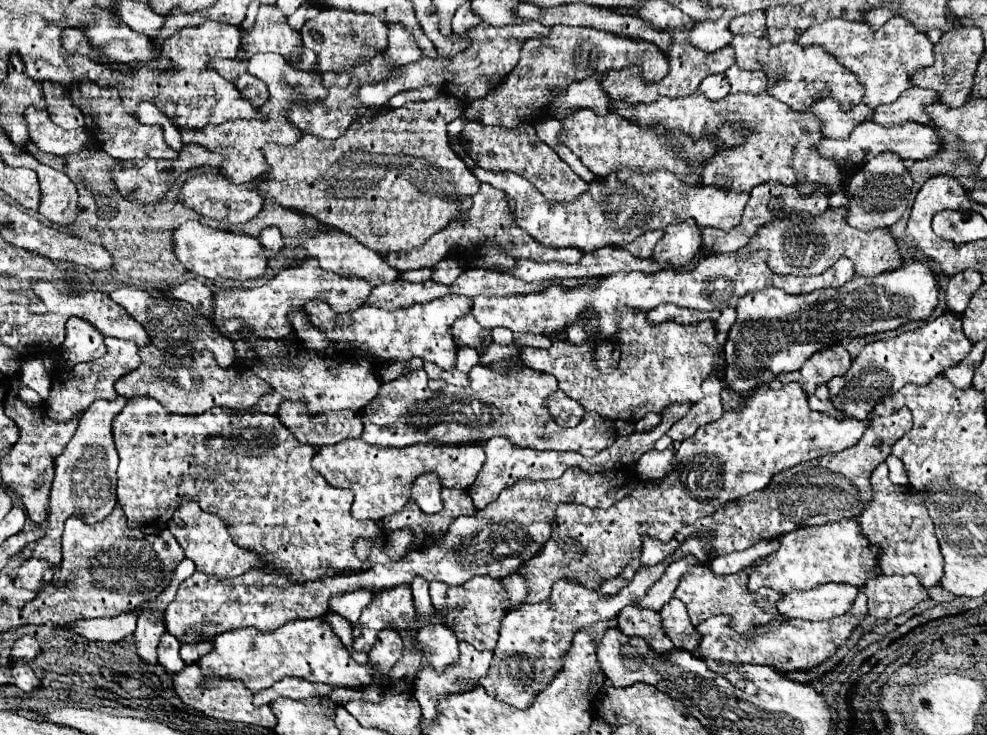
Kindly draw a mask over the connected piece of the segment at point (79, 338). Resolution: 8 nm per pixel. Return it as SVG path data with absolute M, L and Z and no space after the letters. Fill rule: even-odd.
M71 317L67 321L67 337L63 345L57 349L59 369L71 369L75 363L93 361L103 355L105 355L103 335L83 319Z

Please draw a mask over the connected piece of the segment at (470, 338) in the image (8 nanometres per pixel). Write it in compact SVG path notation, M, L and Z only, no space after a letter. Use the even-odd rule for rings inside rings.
M463 315L459 319L455 319L453 323L453 339L457 345L461 347L471 347L475 349L479 355L483 355L487 351L487 347L491 345L491 331L481 329L481 325L477 325L473 315Z

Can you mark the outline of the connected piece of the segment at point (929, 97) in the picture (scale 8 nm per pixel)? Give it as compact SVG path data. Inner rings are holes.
M911 87L901 93L901 97L889 105L877 107L877 111L871 115L871 121L883 125L883 127L895 127L903 125L907 121L917 123L929 123L931 117L925 113L925 105L935 103L937 95L931 89Z

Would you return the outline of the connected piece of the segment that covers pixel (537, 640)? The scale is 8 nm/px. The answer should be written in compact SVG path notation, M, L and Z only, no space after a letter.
M669 557L669 561L665 561L665 565L655 565L655 569L639 569L633 577L631 583L627 583L617 595L601 595L597 589L587 589L581 583L575 583L571 579L561 579L553 585L551 595L545 601L539 603L525 603L519 609L511 609L503 621L501 621L501 631L499 631L499 641L497 647L493 649L493 661L491 661L491 669L485 677L481 677L477 681L477 685L485 687L485 691L501 701L507 701L509 705L517 707L517 709L525 709L525 705L529 705L529 701L533 701L533 697L545 689L545 685L551 681L553 673L557 673L557 669L561 667L561 657L565 655L565 649L569 649L569 641L573 639L573 635L583 629L589 627L597 621L611 621L615 619L615 615L627 607L633 605L637 601L641 601L645 597L645 593L651 589L651 585L661 579L661 573L665 573L667 563L675 561L677 557Z

